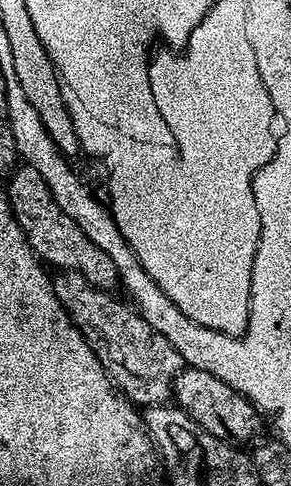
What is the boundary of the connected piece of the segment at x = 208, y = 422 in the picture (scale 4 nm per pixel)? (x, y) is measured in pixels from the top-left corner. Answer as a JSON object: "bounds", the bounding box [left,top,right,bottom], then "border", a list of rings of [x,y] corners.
{"bounds":[172,367,260,445],"border":[[[186,367],[174,379],[172,399],[177,406],[187,412],[191,419],[217,439],[225,439],[231,445],[246,445],[246,442],[258,431],[260,412],[249,403],[232,385],[224,385],[220,377],[204,373],[195,367]]]}

